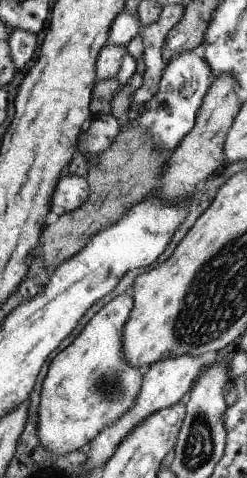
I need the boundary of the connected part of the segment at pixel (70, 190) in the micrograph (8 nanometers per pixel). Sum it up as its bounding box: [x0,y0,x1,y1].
[50,174,89,215]

